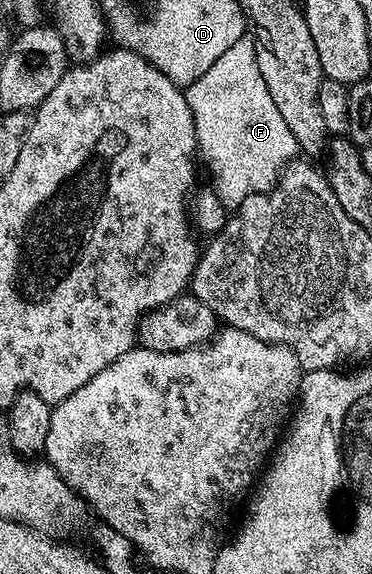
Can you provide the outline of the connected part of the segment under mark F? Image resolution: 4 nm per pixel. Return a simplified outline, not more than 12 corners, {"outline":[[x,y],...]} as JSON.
{"outline":[[235,42],[184,92],[219,198],[271,189],[299,147]]}

